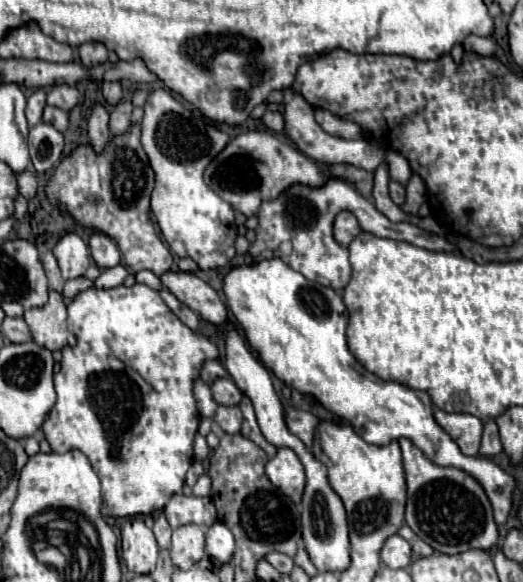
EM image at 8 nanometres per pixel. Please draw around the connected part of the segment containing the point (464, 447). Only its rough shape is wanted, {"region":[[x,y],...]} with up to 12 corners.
{"region":[[433,407],[435,421],[461,453],[479,453],[481,419]]}

